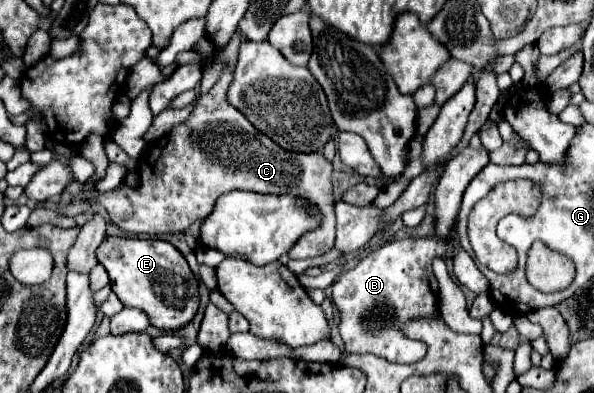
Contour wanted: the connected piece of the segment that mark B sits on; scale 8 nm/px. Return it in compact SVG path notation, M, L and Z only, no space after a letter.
M433 237L391 241L335 281L333 303L341 311L339 331L347 353L371 353L393 363L415 363L425 355L427 345L403 337L401 327L409 319L435 315L439 285L431 261L441 253L453 253L453 247L447 241L437 243Z

